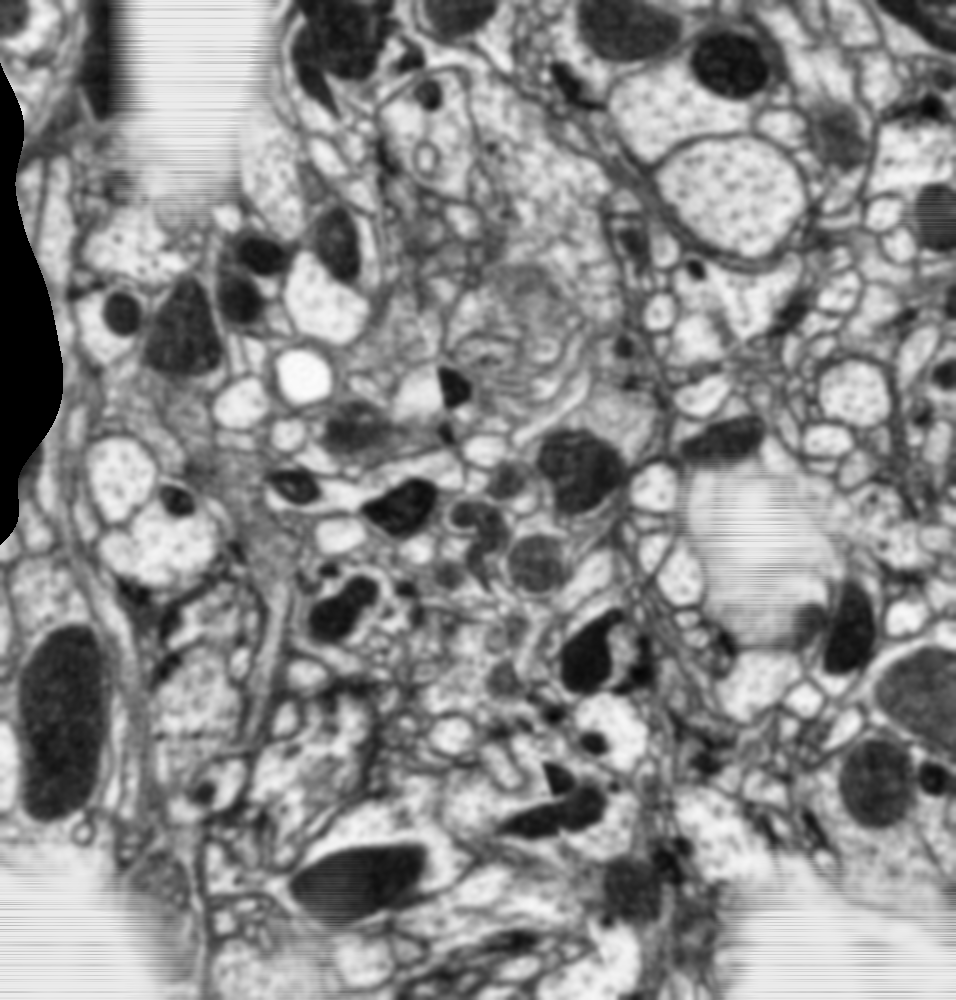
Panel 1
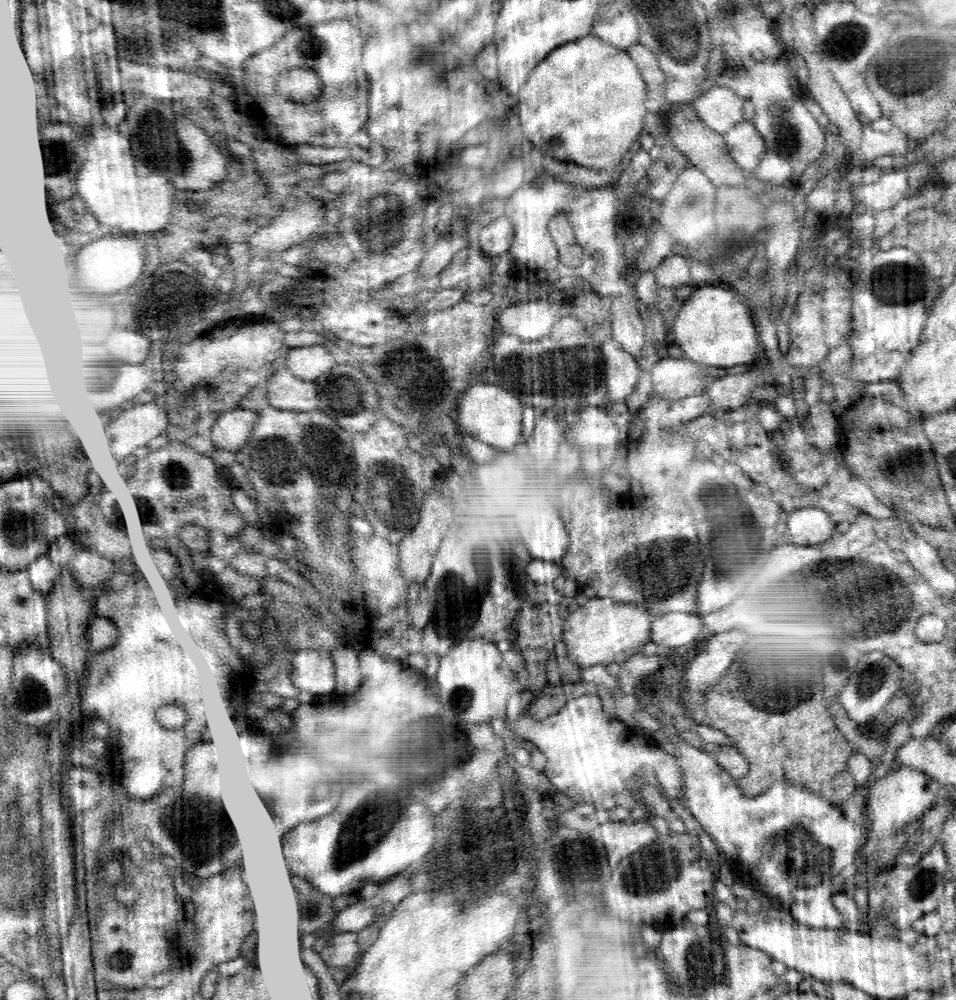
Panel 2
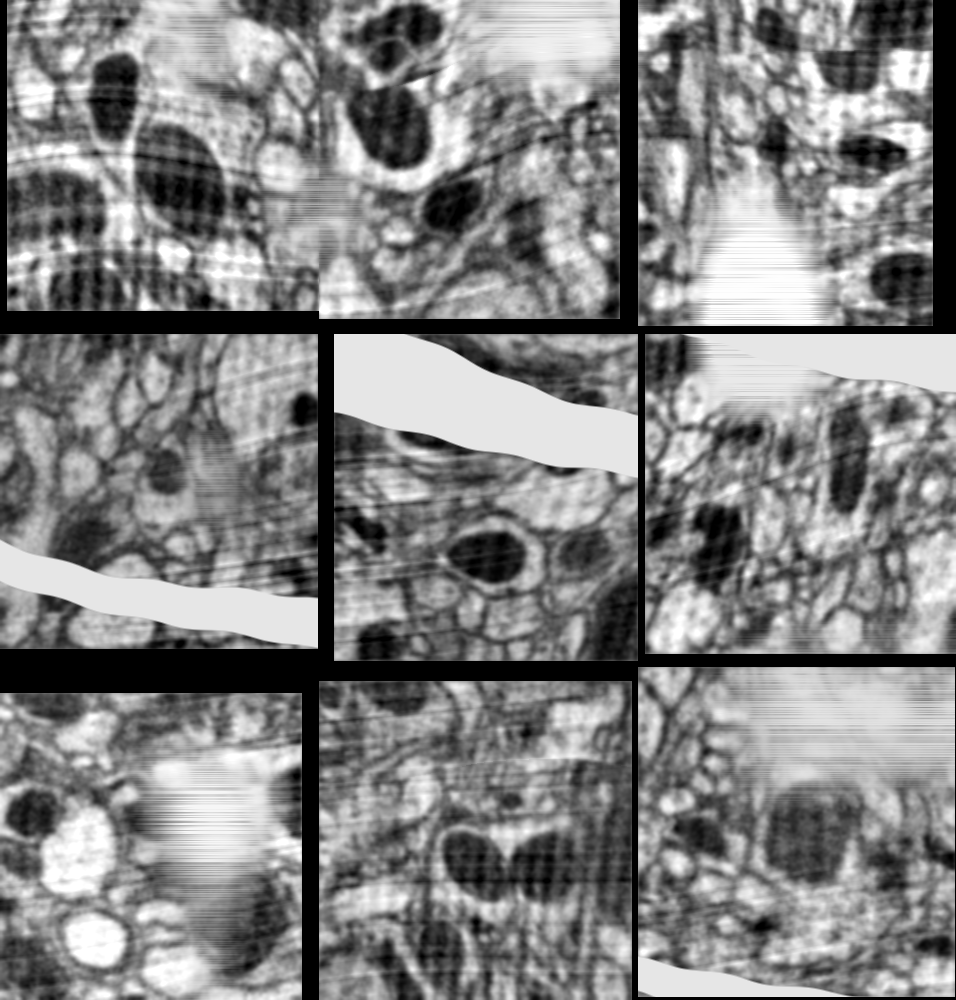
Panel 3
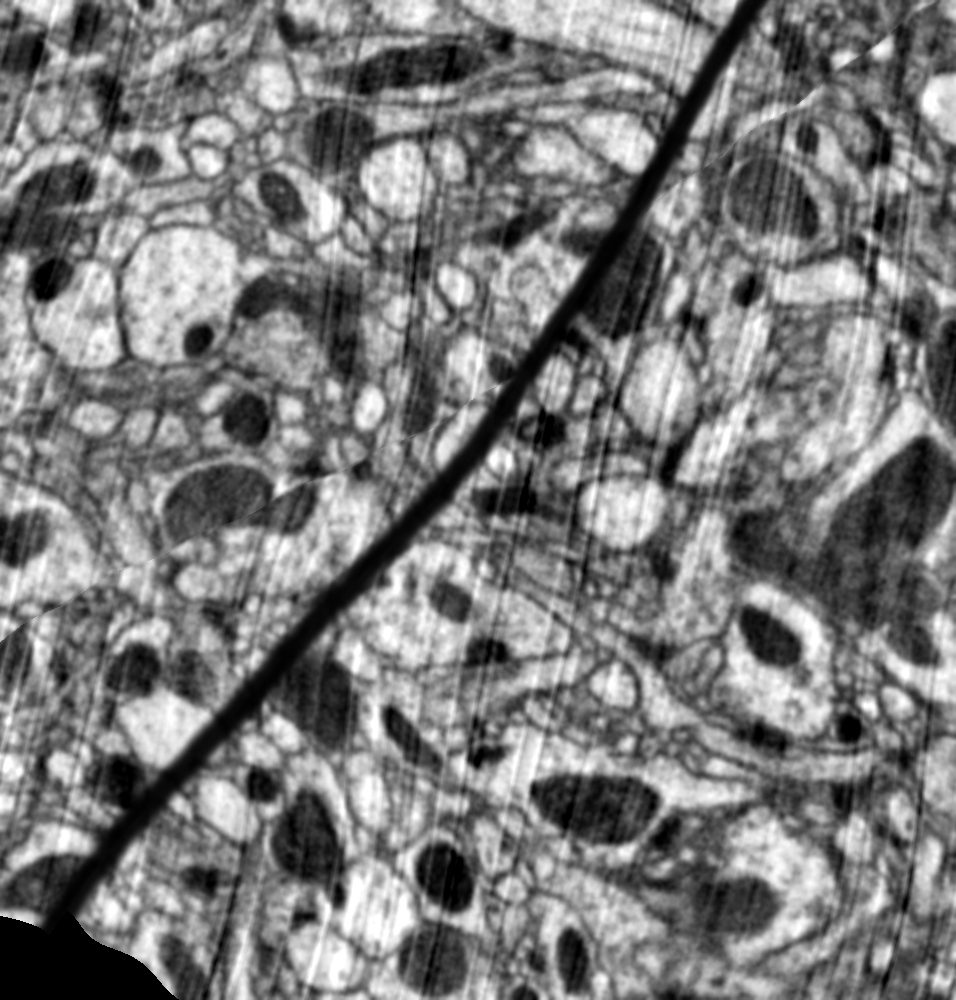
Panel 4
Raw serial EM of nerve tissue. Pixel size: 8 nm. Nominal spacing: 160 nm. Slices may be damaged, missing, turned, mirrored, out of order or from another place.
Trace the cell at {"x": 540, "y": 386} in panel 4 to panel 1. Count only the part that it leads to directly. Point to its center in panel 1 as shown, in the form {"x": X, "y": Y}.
{"x": 680, "y": 576}

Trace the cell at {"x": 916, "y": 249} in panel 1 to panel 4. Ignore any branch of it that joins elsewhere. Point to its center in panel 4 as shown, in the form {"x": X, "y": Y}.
{"x": 214, "y": 128}

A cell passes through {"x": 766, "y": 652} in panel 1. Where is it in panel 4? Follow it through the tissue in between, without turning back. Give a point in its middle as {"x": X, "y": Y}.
{"x": 659, "y": 397}

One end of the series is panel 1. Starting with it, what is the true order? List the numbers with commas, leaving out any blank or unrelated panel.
1, 2, 3, 4

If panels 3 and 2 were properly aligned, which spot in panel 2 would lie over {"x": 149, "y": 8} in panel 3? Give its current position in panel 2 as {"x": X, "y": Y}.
{"x": 691, "y": 433}

